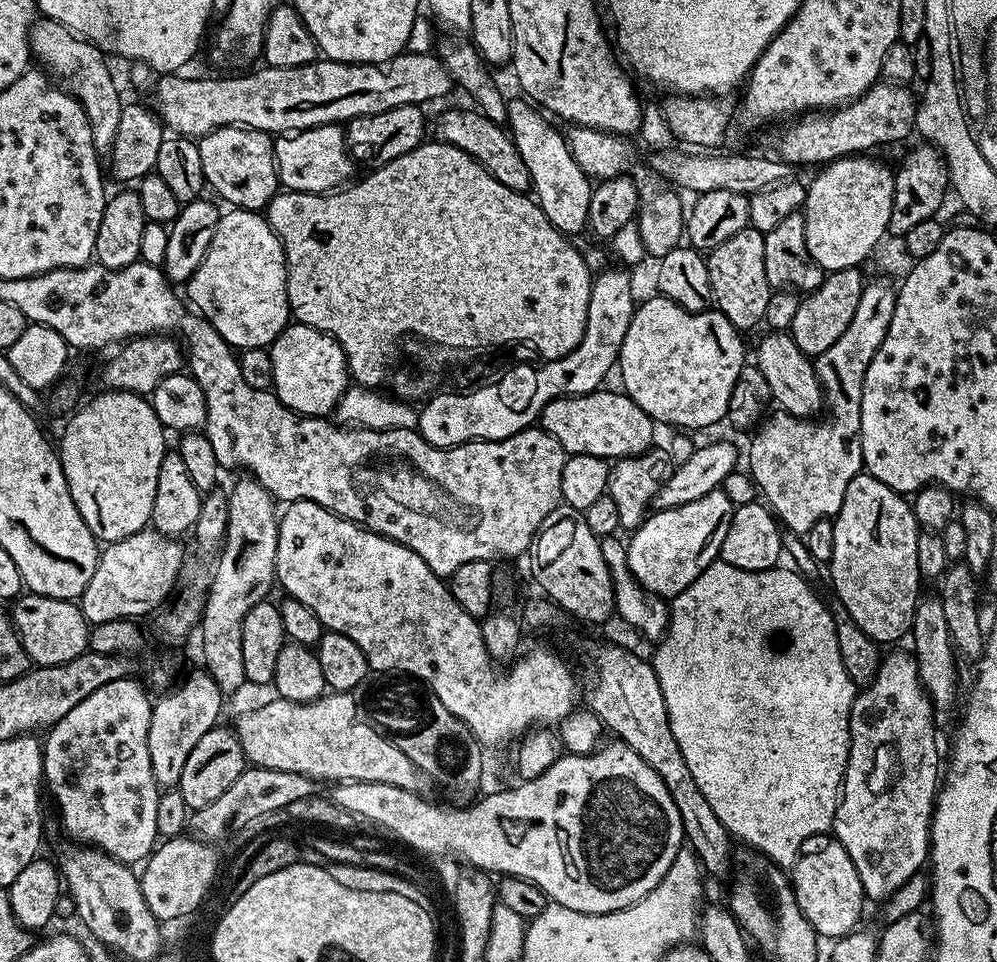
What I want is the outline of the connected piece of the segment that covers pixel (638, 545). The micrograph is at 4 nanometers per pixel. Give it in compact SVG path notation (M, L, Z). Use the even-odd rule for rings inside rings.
M722 490L702 494L686 506L662 508L645 516L626 540L629 568L646 593L671 598L677 596L706 566L718 559L734 505Z

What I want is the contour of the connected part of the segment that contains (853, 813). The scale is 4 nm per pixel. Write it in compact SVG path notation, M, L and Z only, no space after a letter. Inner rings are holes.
M911 651L892 652L881 659L876 670L876 677L867 687L861 687L854 698L854 706L850 710L850 754L848 765L844 767L844 786L840 789L840 805L836 807L836 817L832 823L834 839L844 847L846 854L850 854L850 862L854 862L854 870L858 870L858 878L862 878L865 897L869 901L880 900L887 902L894 893L912 876L925 867L930 856L930 837L932 834L932 809L938 795L938 781L942 776L942 756L936 749L936 720L932 707L932 698L928 695L920 681L916 657Z

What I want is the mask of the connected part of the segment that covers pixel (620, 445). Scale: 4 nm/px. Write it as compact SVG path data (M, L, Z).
M597 390L585 396L560 396L551 400L542 410L539 427L558 438L565 453L577 456L590 454L605 458L631 458L641 456L653 447L652 427L654 421L623 391Z

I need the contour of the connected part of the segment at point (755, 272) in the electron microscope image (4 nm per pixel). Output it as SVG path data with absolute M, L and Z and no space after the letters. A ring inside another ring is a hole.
M751 226L738 230L731 238L726 238L722 246L711 249L706 256L710 270L710 290L715 307L736 328L747 330L763 321L766 302L770 302L773 288L766 278L766 246L764 233Z

